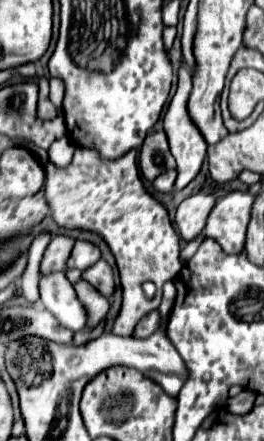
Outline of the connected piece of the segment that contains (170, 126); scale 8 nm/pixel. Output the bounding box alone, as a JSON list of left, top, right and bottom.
[165,66,207,190]

